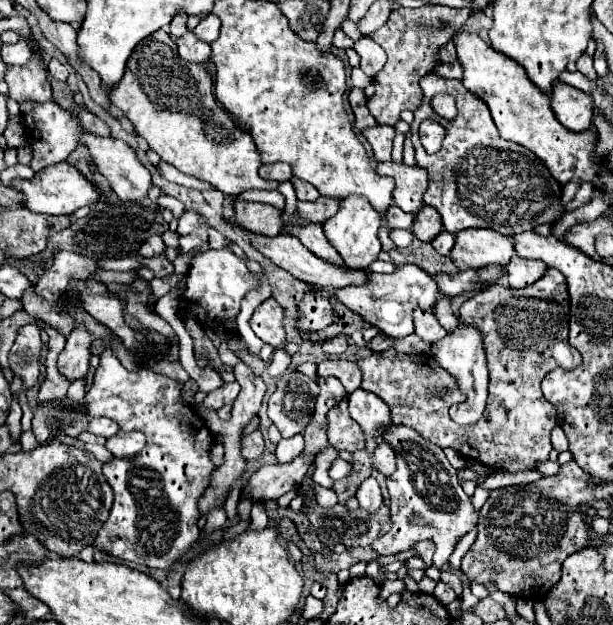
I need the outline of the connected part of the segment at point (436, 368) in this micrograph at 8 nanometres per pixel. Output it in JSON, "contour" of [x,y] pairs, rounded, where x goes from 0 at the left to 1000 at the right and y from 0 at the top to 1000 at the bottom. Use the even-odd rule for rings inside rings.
{"contour":[[[894,430],[891,440],[874,450],[865,459],[855,462],[835,462],[835,459],[799,459],[799,466],[783,466],[780,472],[767,475],[750,491],[750,510],[760,510],[763,520],[780,523],[790,542],[793,574],[796,574],[796,594],[799,594],[799,619],[796,619],[796,642],[790,664],[783,674],[770,683],[747,680],[734,670],[731,654],[741,645],[754,642],[754,629],[741,619],[741,606],[721,594],[721,587],[711,581],[705,568],[659,568],[646,565],[643,558],[630,558],[623,565],[604,565],[594,574],[584,574],[584,587],[591,594],[591,622],[613,629],[623,642],[633,645],[639,661],[639,677],[662,680],[679,686],[692,702],[701,702],[715,715],[737,715],[744,718],[757,734],[777,734],[793,747],[803,747],[809,754],[829,754],[829,757],[848,757],[848,754],[874,754],[881,741],[894,738],[894,728],[900,722],[897,709],[897,690],[907,683],[907,654],[900,645],[891,642],[884,632],[881,613],[887,600],[907,590],[936,590],[946,584],[946,565],[930,555],[927,549],[927,504],[930,482],[923,472],[923,446],[917,446],[914,434]],[[874,546],[887,549],[884,558],[874,558]],[[705,622],[718,622],[721,632],[708,632]]]}

